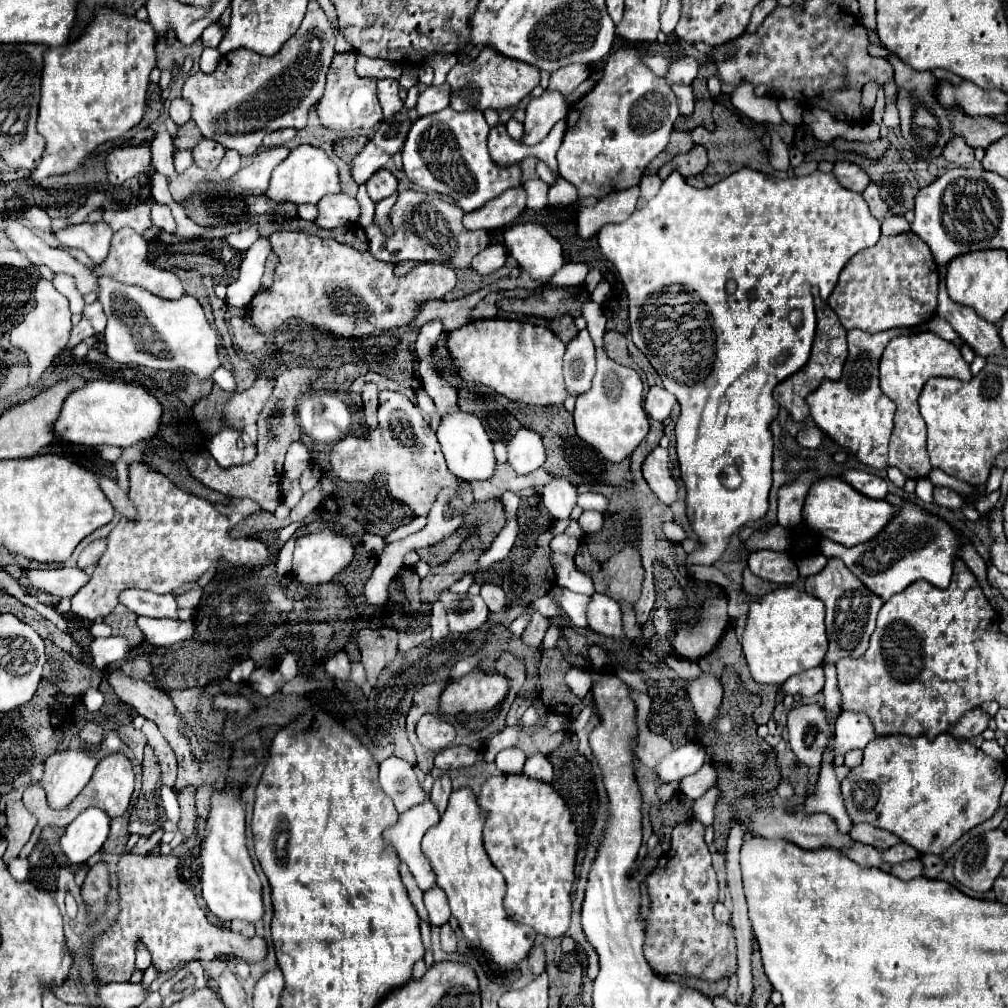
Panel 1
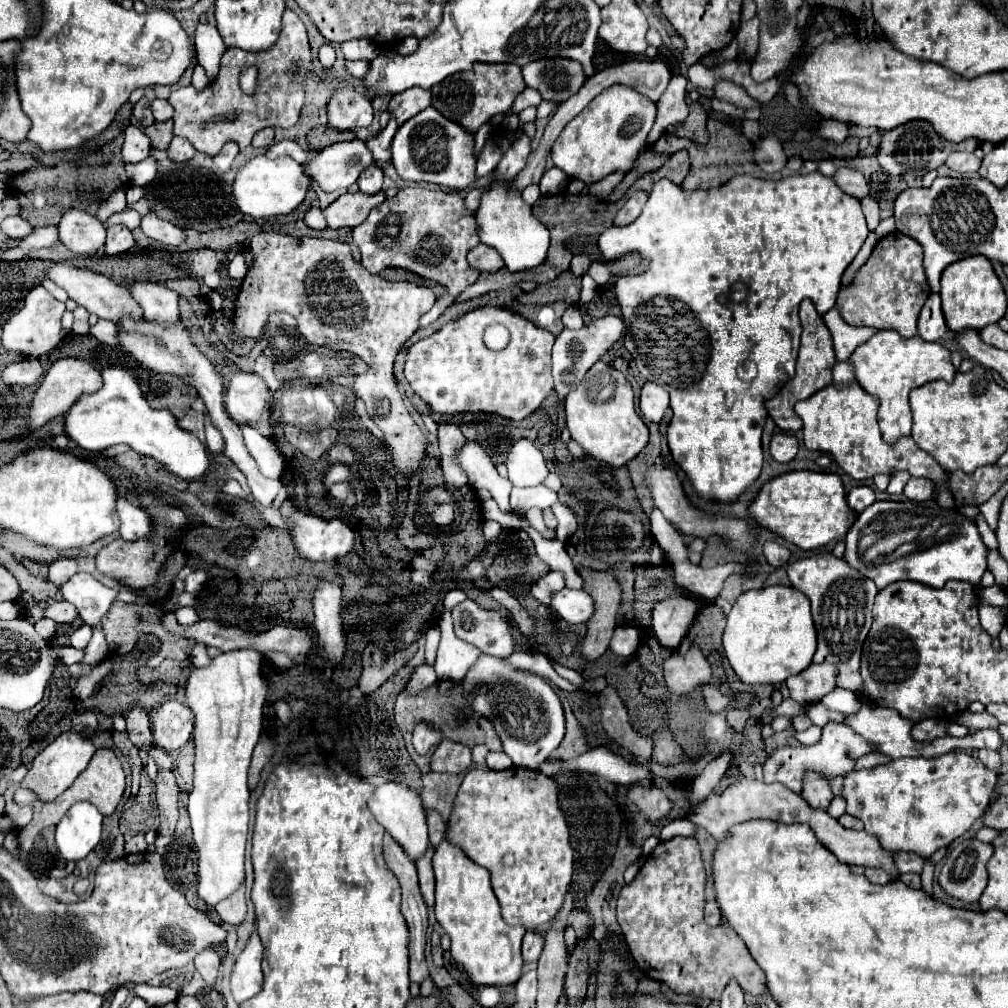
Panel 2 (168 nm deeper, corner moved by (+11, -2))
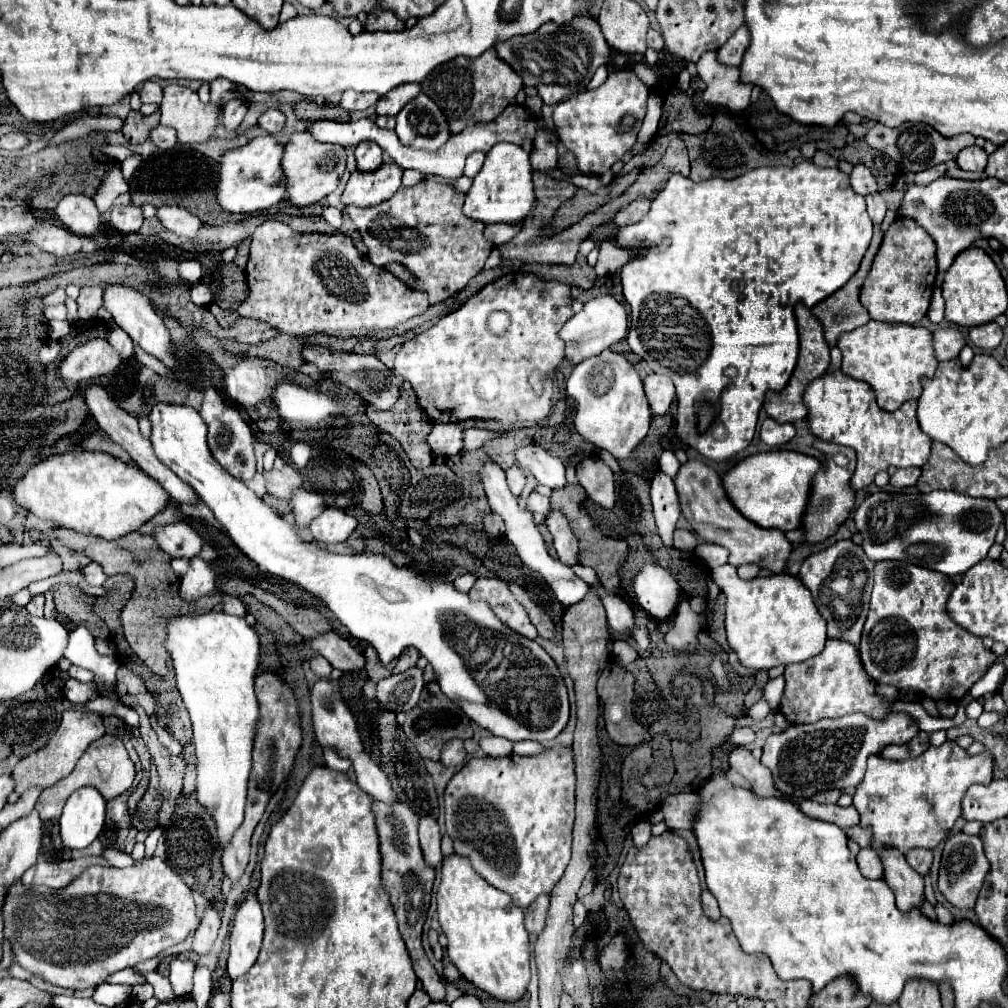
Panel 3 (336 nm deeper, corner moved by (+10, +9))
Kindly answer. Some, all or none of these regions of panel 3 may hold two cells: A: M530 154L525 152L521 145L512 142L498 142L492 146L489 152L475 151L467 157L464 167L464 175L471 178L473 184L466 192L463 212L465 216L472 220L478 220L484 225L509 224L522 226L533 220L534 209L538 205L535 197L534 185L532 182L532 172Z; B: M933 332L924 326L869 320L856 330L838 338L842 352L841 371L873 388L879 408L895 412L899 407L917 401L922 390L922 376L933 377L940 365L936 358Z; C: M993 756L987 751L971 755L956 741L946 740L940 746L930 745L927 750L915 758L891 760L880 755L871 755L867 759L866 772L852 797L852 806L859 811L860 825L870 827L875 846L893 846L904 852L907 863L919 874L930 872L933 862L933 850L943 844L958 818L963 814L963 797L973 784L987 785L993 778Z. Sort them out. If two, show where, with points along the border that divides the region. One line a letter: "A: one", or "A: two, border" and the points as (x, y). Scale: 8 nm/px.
A: two, border (486, 153), (480, 169), (471, 178)
B: one
C: two, border (932, 851), (929, 848), (917, 846), (911, 847), (904, 853)

